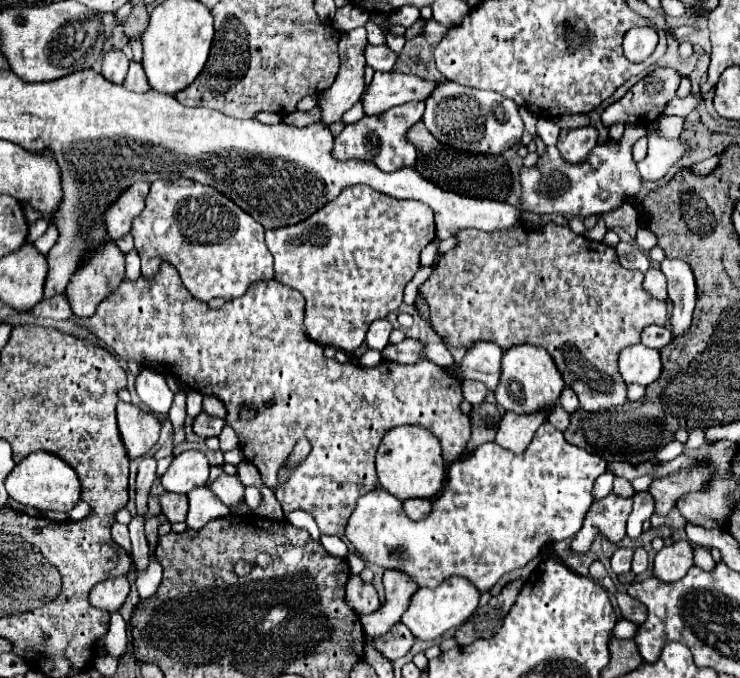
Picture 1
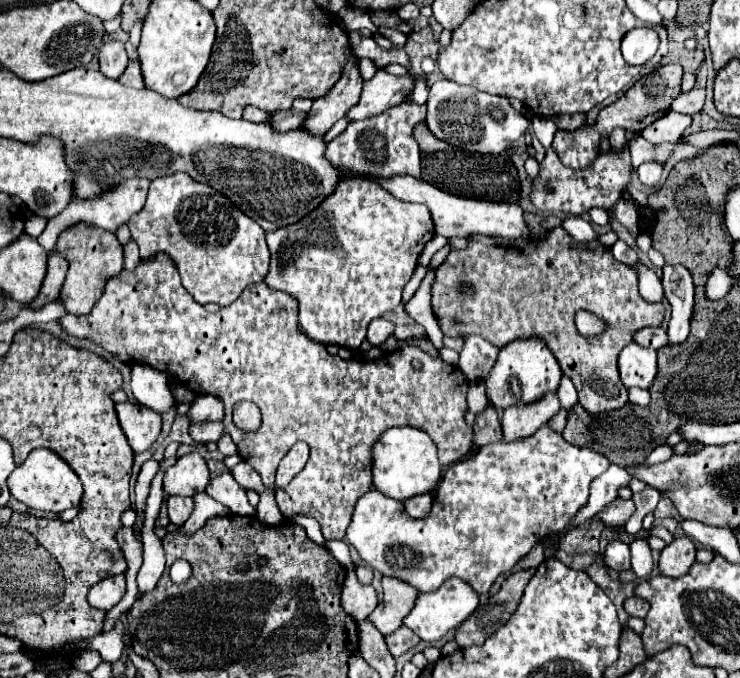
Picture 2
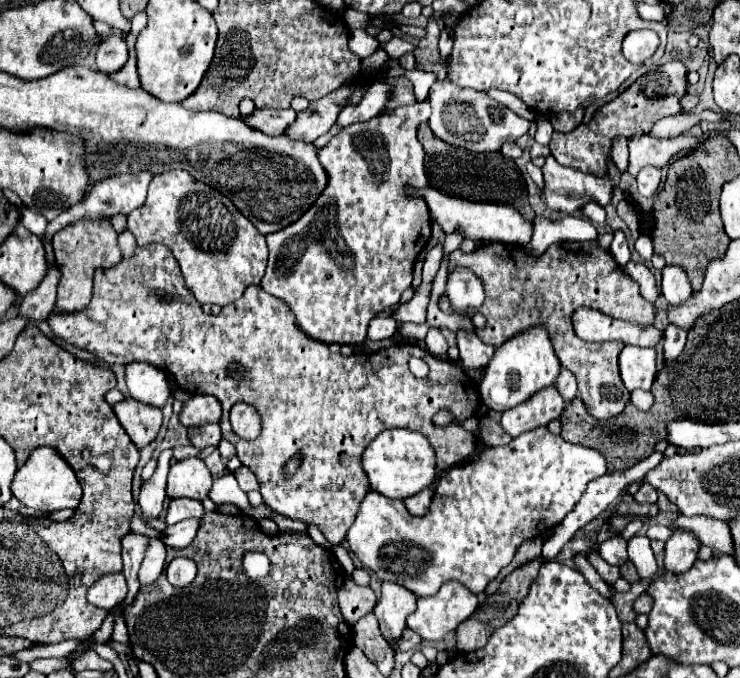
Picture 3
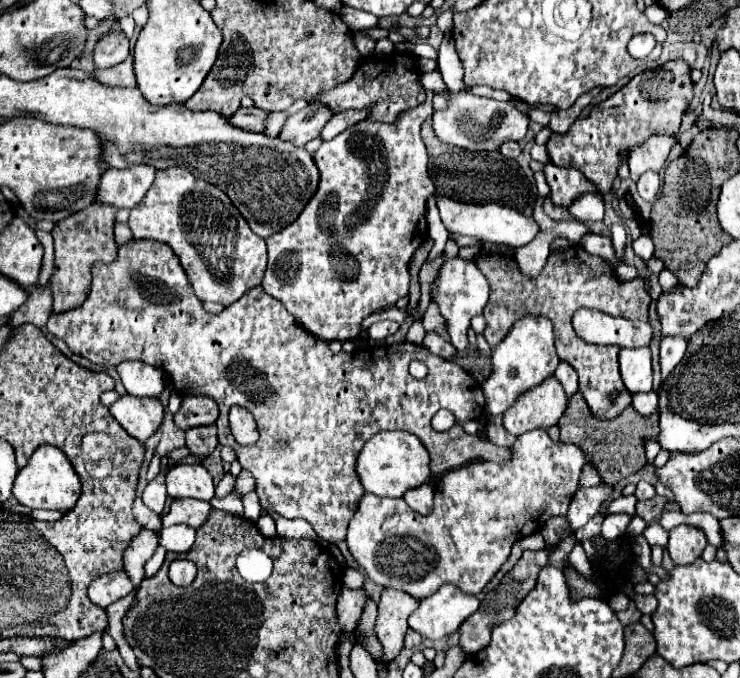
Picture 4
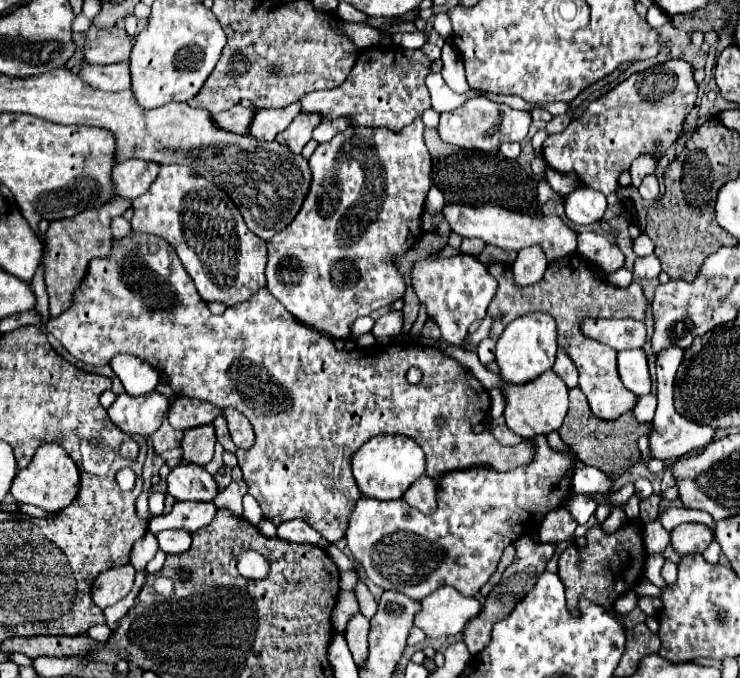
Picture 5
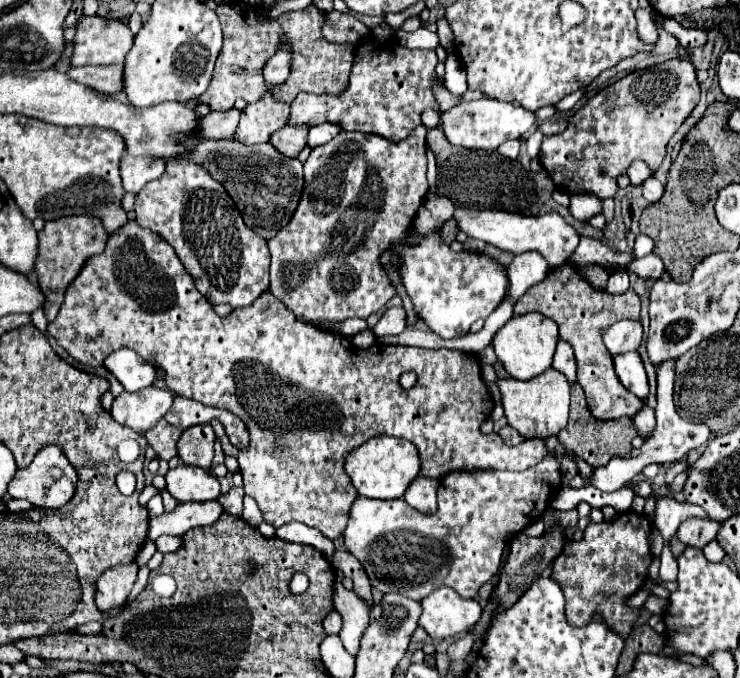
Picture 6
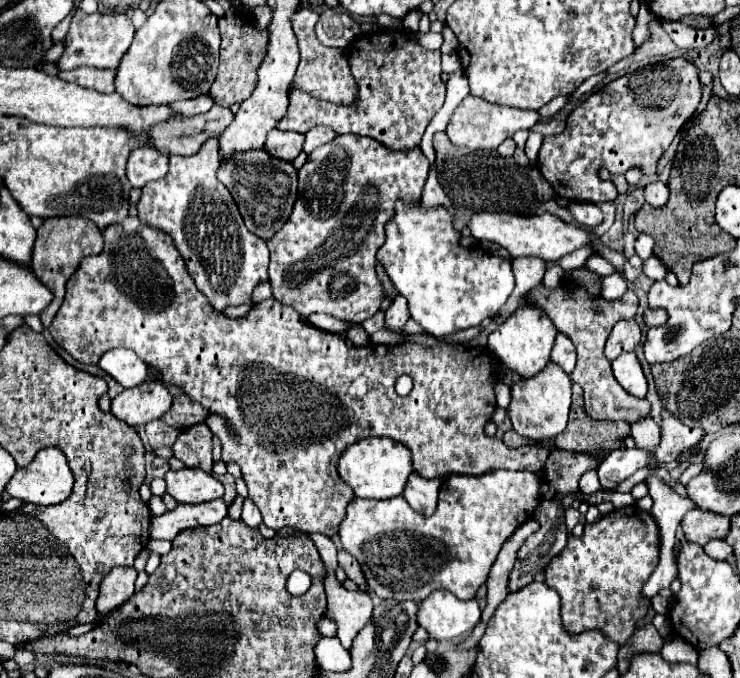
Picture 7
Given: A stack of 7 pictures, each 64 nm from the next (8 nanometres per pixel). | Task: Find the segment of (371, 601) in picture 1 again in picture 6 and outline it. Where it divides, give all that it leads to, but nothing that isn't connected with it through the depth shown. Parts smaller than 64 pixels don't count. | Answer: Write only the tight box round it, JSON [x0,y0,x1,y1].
[324,612,342,634]

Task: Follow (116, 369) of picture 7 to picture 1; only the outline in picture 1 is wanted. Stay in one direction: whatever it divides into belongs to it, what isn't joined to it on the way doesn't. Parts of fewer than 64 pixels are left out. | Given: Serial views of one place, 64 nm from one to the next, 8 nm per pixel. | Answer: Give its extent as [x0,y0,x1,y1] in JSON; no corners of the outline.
[136,368,172,414]

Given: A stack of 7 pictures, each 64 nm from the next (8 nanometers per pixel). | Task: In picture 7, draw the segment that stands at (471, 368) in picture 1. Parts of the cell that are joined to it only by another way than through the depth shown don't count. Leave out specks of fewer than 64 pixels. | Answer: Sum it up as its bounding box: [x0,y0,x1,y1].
[376,200,514,336]

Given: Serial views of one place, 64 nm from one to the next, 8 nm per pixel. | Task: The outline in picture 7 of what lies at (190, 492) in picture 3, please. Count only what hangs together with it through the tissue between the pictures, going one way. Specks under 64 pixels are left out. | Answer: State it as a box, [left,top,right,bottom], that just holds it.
[166,468,224,504]

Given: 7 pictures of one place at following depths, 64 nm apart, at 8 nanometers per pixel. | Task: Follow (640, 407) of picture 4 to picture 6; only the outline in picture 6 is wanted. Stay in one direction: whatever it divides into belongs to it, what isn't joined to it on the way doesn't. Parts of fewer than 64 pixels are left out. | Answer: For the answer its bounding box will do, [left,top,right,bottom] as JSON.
[634,404,656,440]

